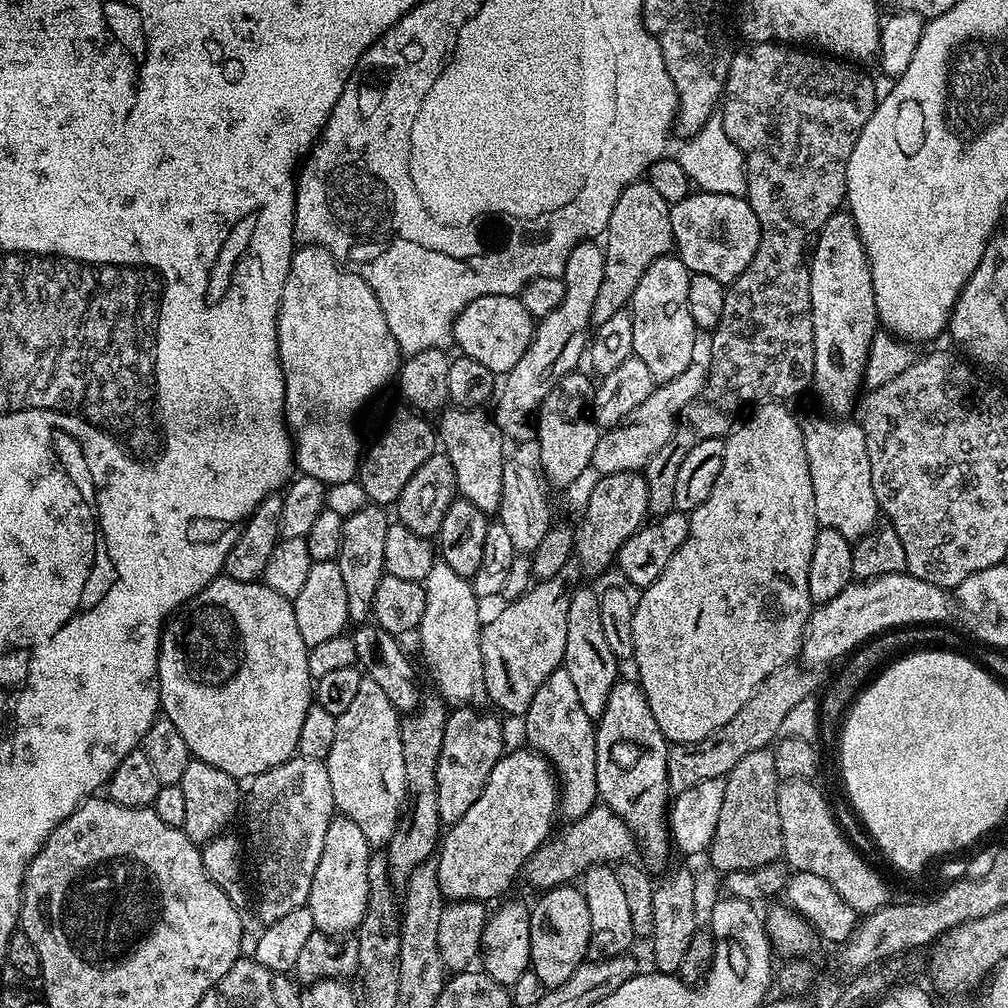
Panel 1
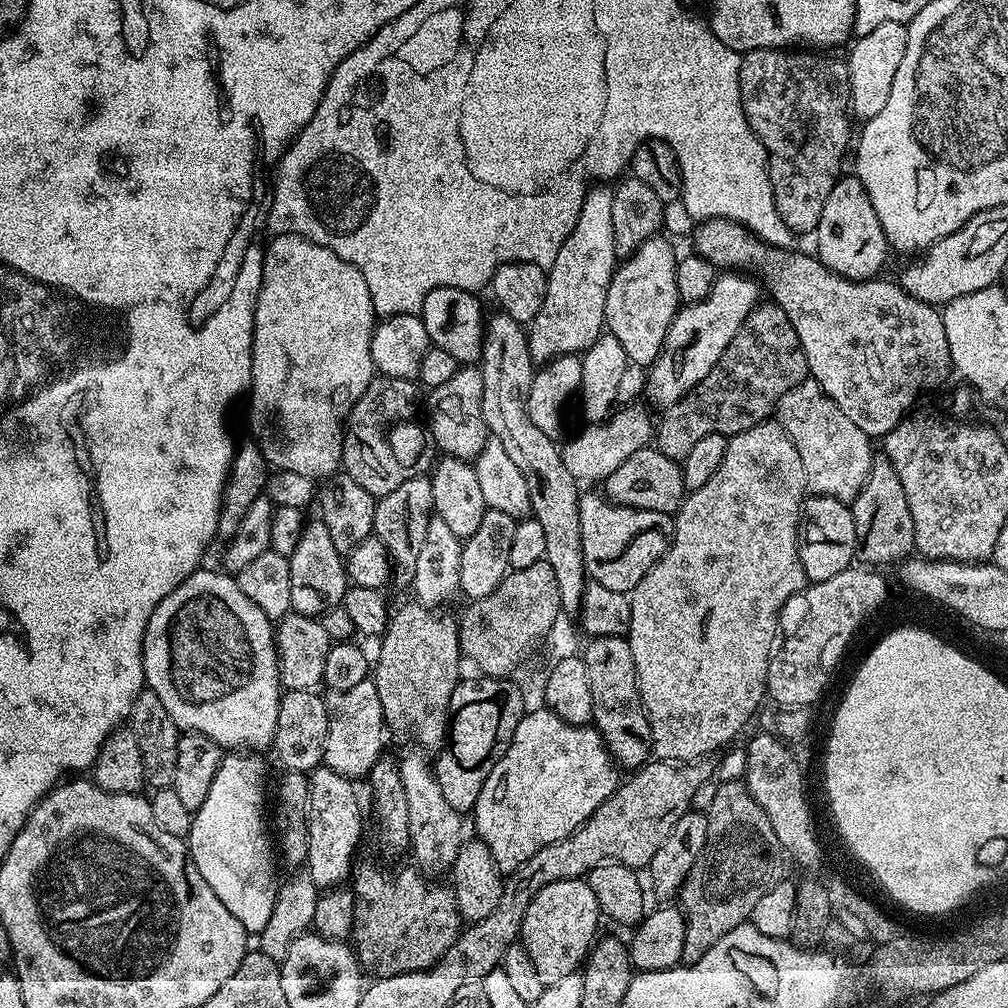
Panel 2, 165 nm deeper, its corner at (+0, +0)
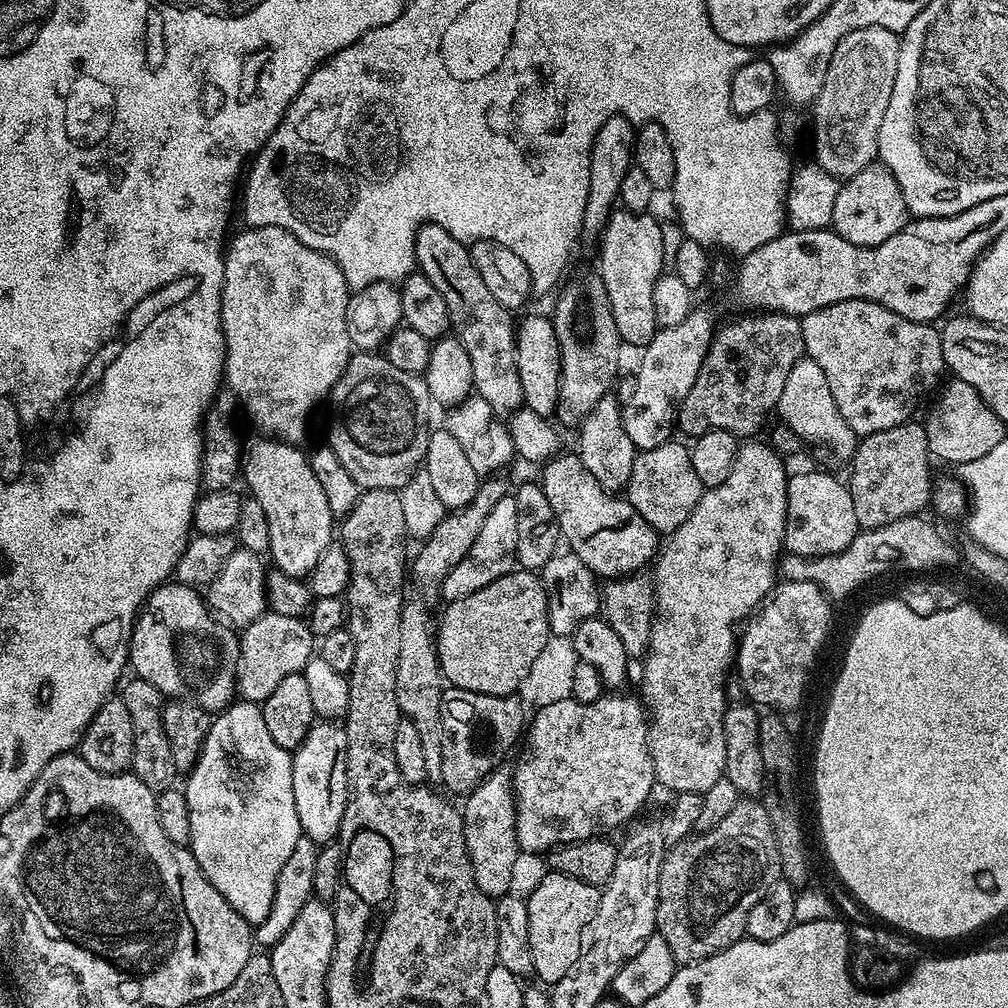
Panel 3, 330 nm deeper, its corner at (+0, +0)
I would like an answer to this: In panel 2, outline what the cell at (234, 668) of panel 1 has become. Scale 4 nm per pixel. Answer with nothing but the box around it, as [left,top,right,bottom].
[144,571,282,750]

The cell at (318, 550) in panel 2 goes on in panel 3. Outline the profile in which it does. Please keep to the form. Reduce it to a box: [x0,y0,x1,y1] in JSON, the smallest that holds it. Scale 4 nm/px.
[242,438,334,578]

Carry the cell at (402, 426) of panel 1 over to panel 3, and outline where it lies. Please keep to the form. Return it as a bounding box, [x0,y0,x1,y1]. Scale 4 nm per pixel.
[327,351,434,490]

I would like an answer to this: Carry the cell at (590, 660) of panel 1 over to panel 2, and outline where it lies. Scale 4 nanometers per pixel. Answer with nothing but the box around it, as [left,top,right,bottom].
[478,311,590,614]

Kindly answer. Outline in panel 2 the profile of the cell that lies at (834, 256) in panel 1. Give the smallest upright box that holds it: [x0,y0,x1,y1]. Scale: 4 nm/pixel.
[814,174,890,280]

